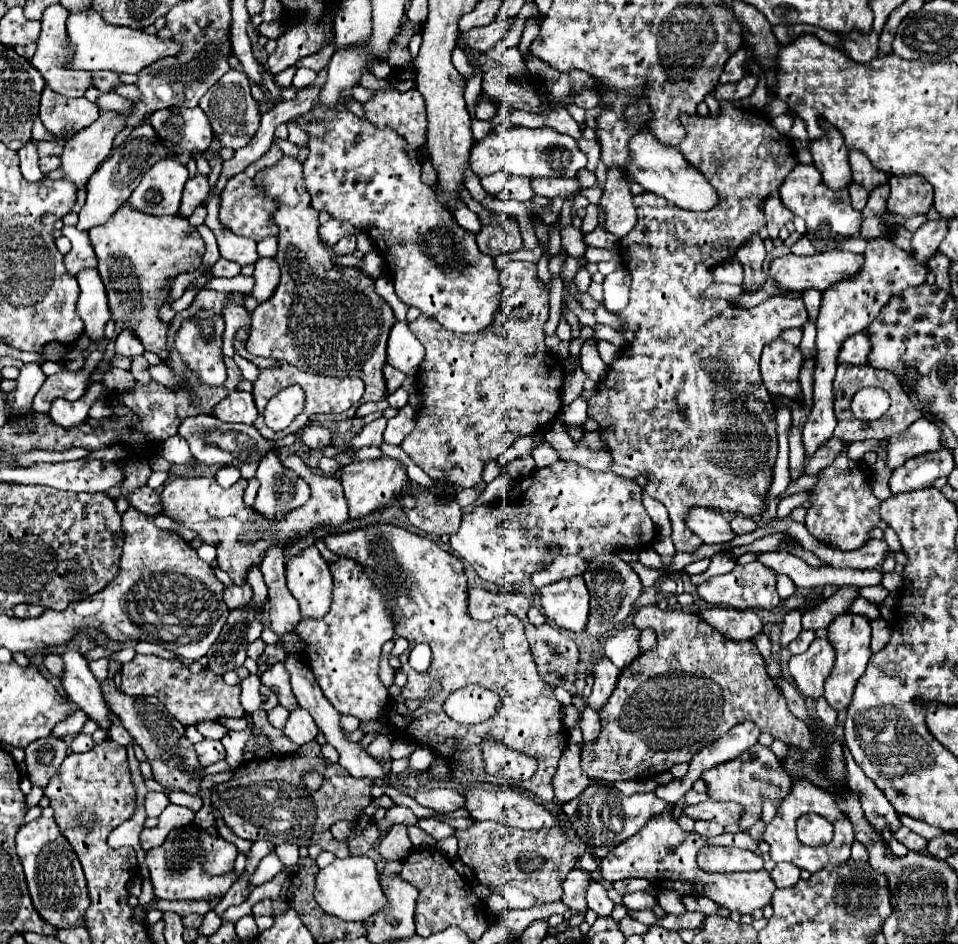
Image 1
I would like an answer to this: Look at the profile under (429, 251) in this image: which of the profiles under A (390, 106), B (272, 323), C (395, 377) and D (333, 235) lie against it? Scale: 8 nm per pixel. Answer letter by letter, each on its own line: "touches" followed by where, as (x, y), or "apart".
A: touches (398, 133)
B: touches (307, 191)
C: apart
D: touches (345, 221)

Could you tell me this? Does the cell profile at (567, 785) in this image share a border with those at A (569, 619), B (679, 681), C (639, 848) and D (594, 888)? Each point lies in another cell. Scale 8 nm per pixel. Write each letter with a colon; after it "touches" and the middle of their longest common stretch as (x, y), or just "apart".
A: apart
B: touches (580, 764)
C: apart
D: apart

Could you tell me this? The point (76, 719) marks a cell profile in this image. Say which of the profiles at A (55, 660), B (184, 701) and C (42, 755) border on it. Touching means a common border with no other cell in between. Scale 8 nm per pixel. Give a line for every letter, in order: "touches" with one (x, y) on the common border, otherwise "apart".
A: apart
B: apart
C: touches (56, 736)

